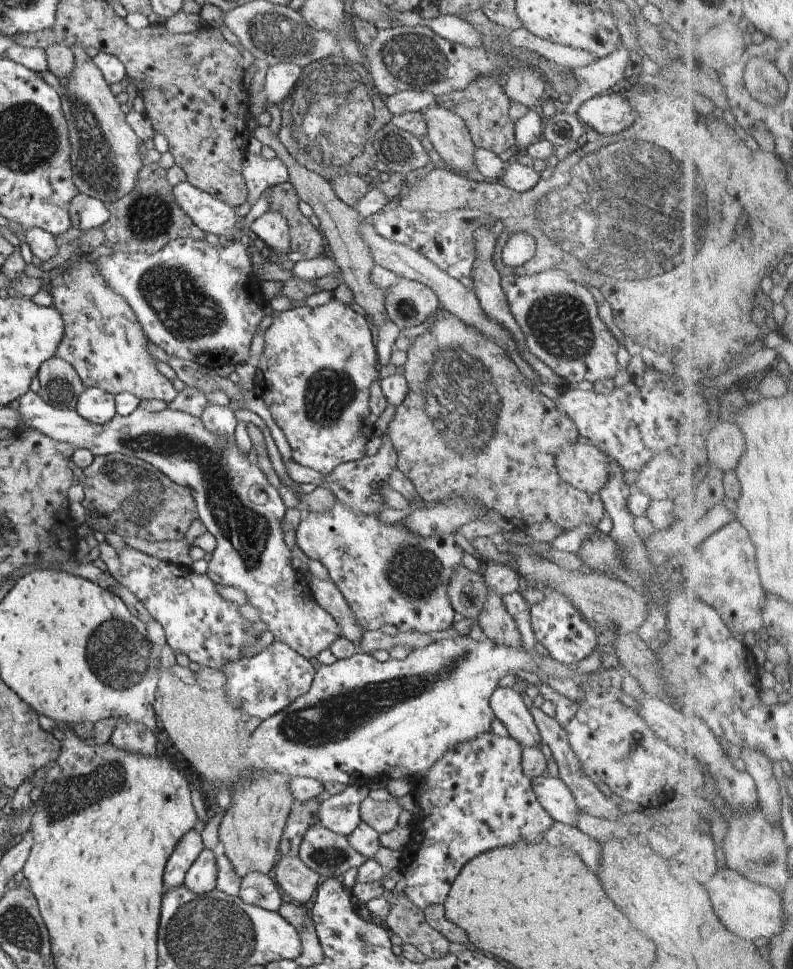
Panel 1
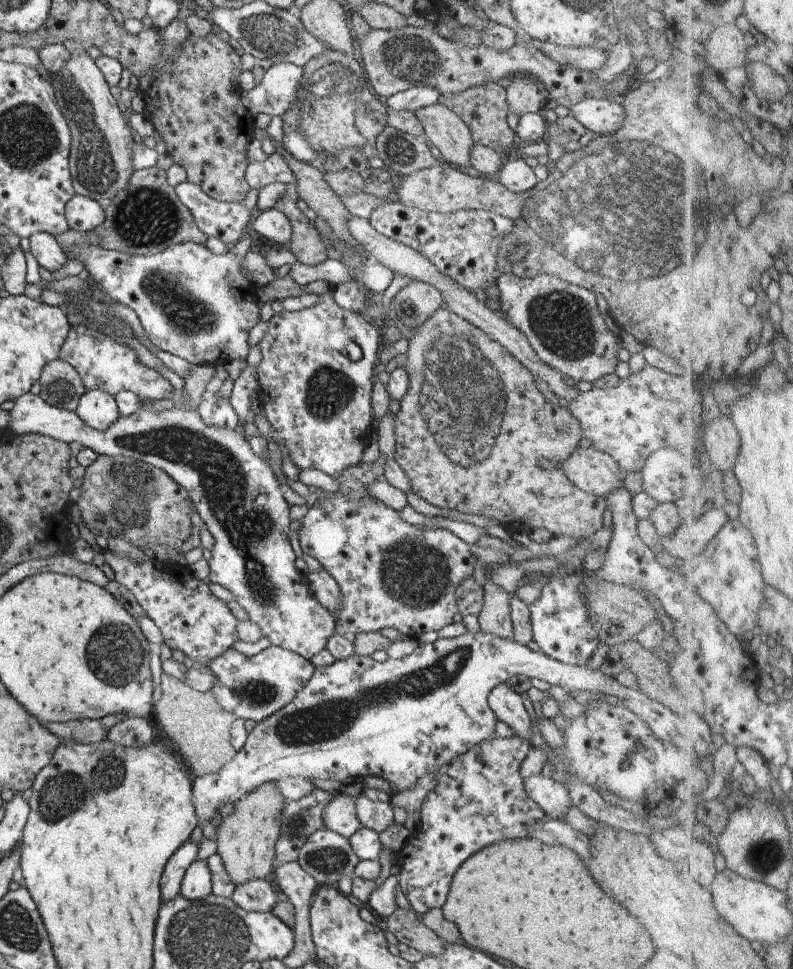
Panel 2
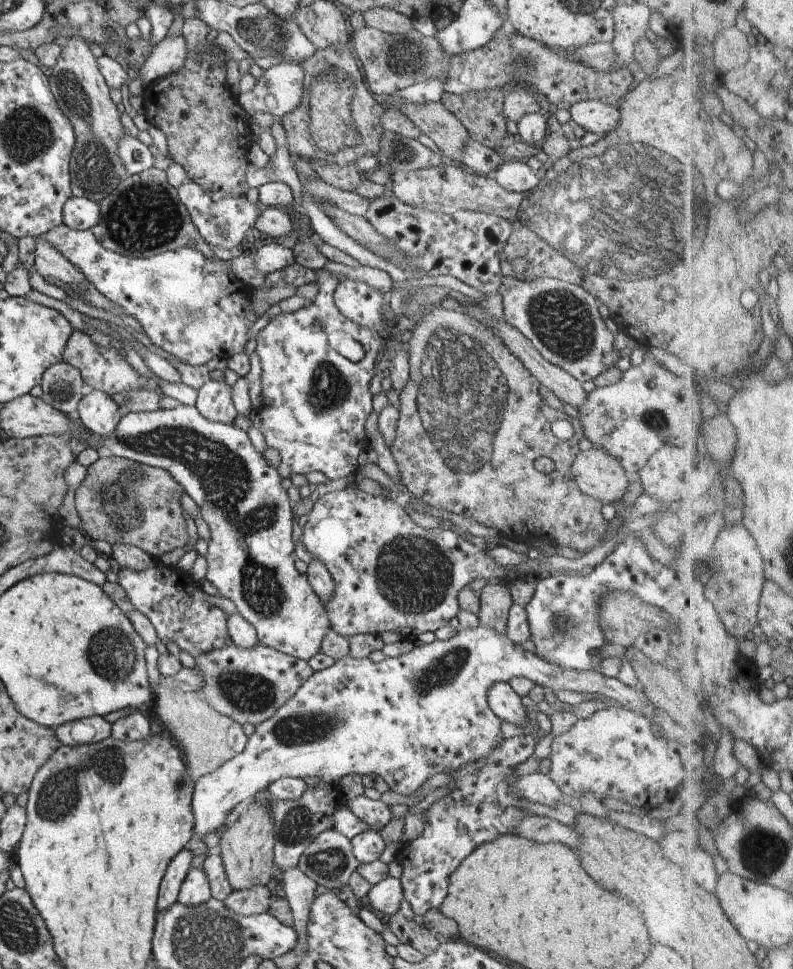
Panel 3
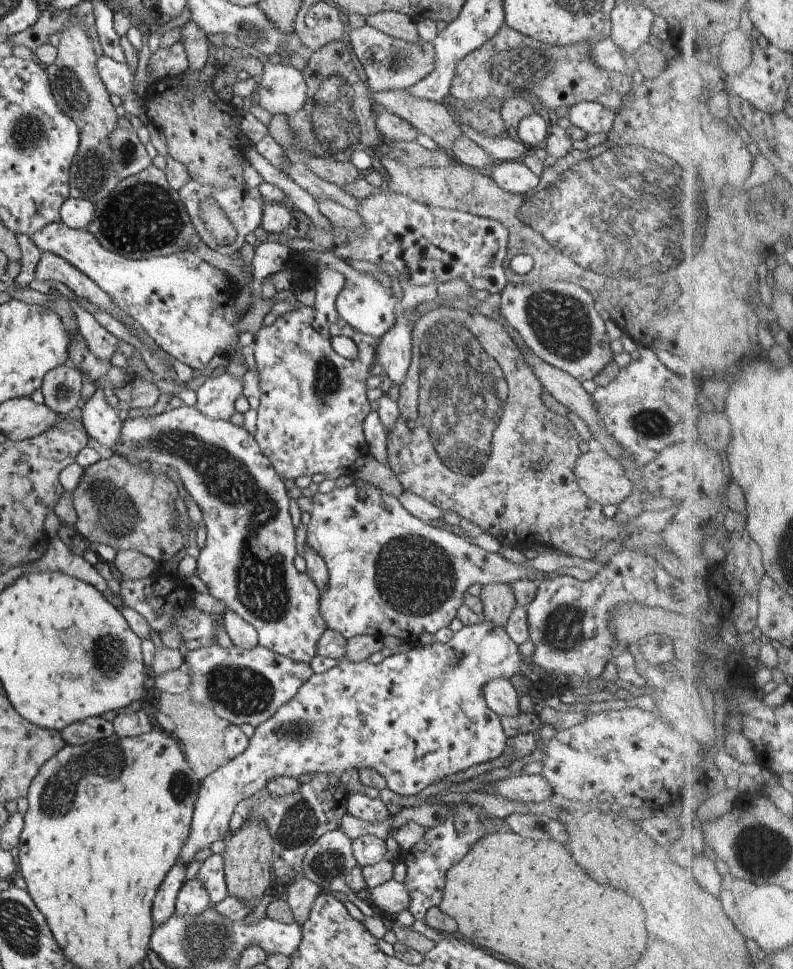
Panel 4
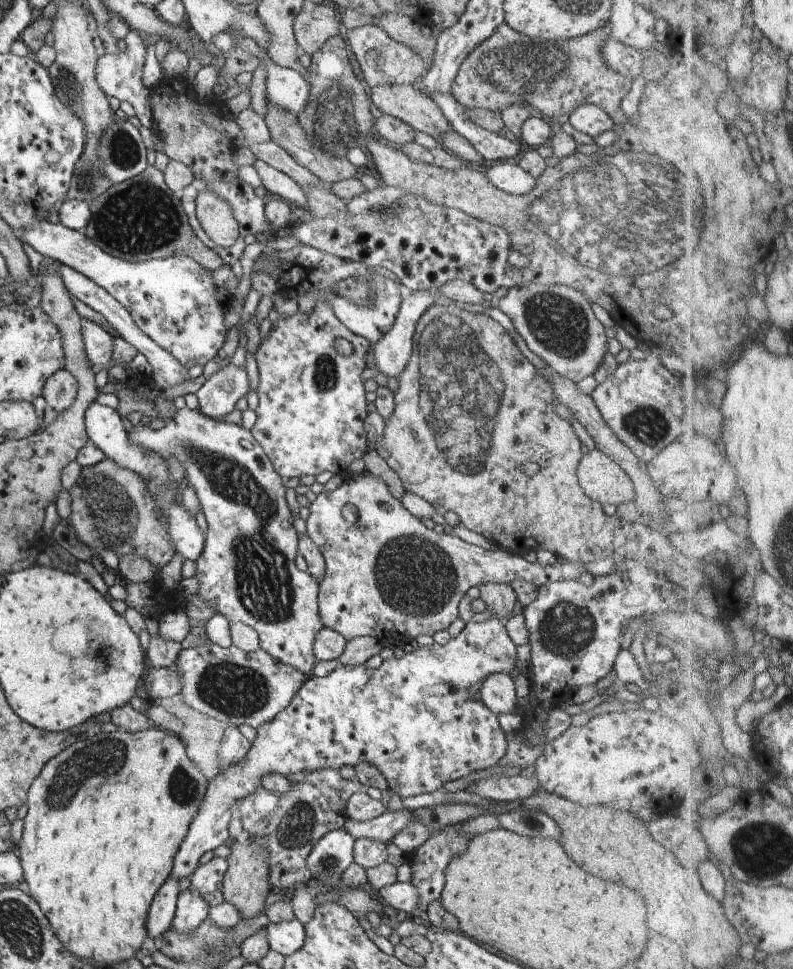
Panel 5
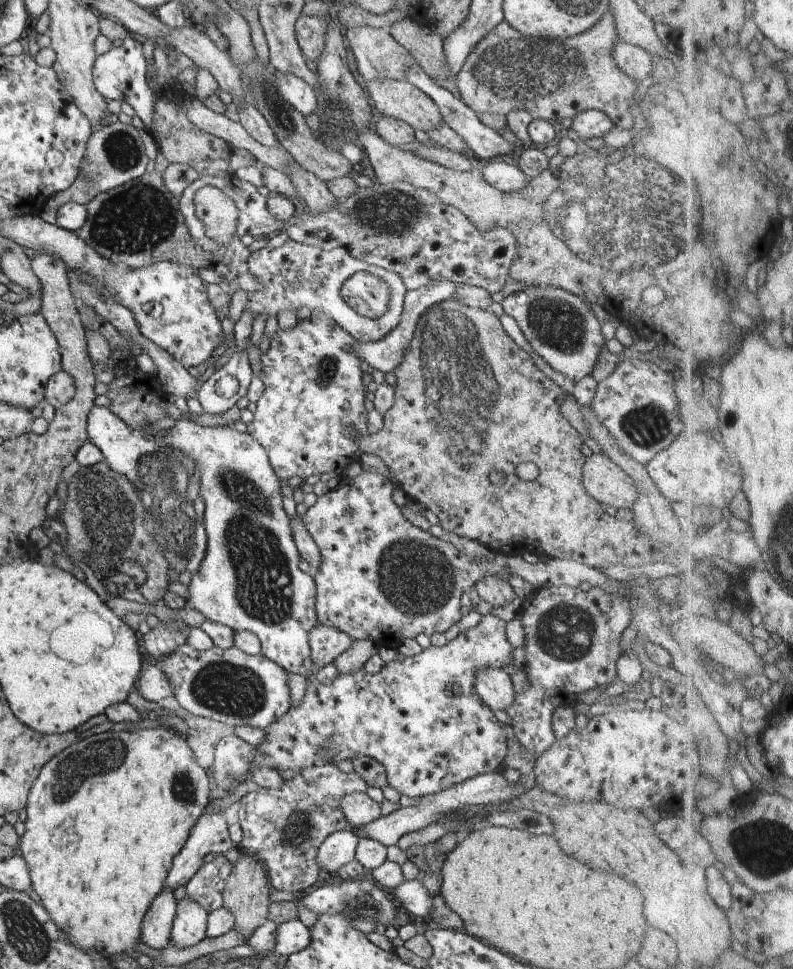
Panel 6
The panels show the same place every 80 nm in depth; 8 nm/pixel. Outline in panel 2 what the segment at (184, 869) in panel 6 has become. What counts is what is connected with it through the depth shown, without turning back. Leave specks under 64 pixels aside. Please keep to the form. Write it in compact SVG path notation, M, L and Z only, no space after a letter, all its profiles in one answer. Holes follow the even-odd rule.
M482 630L477 633L468 631L457 637L438 638L433 643L419 644L408 656L401 659L389 657L384 662L378 662L370 655L354 654L335 660L331 665L316 667L310 680L298 691L294 700L260 721L247 734L246 744L221 768L220 773L195 779L192 796L196 816L200 820L198 825L202 828L200 823L204 820L216 824L220 820L220 806L225 802L235 803L258 788L258 785L288 777L336 780L341 784L352 777L380 777L405 792L424 774L433 774L455 756L465 753L482 741L496 737L495 726L498 720L489 707L488 697L495 686L520 674L529 678L540 678L567 690L588 690L616 696L621 699L623 706L645 721L652 732L668 735L673 727L690 745L696 739L700 755L711 761L720 750L721 739L704 716L681 715L672 725L673 715L664 703L650 699L642 691L622 686L617 679L604 674L600 669L592 670L585 665L566 664L542 651L532 651L514 640L503 639Z

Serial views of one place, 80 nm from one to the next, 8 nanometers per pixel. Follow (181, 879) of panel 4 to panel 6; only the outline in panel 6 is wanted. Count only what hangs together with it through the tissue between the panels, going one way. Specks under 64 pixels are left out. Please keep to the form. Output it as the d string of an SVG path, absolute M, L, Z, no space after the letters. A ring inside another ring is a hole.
M172 889L162 890L152 901L141 924L141 942L163 950L171 940L171 926L177 911Z

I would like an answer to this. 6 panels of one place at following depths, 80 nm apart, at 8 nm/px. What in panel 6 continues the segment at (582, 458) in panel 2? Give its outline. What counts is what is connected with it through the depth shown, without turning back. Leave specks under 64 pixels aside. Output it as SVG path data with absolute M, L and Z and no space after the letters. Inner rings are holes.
M603 453L585 457L581 468L581 481L585 491L597 503L612 506L617 511L632 509L638 492L632 478Z

